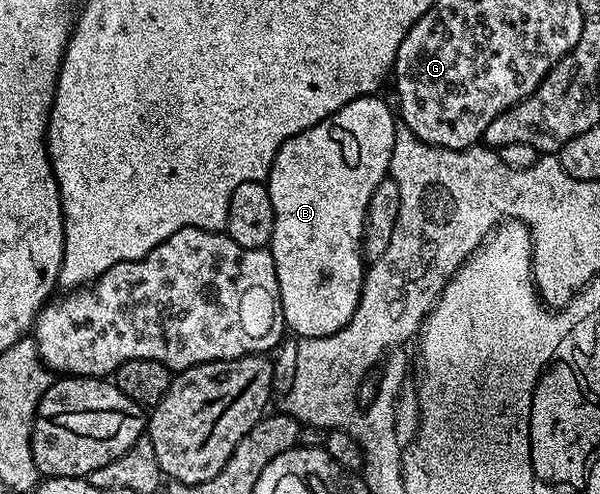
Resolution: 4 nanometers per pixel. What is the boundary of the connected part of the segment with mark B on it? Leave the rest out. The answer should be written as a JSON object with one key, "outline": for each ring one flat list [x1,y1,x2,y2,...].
{"outline":[[379,95,359,96,357,100,351,100,346,106,342,106,334,114,330,114,322,122,302,130,298,135,292,136,278,150,278,154,272,163,272,169,268,171,267,185,270,194,270,202,274,206,274,230,272,231,272,243,270,251,274,258,274,266,278,274,278,286,280,287,280,301,282,302,282,314,289,333,297,337,309,340,310,338,322,338,342,330,350,322,354,310,360,301,362,286,364,285,364,273,366,271,366,261,364,258,364,223,366,222,366,210,370,206,370,194,389,175,388,167,392,161,392,151,398,131,398,120,388,109,388,104,384,100,379,100]]}

